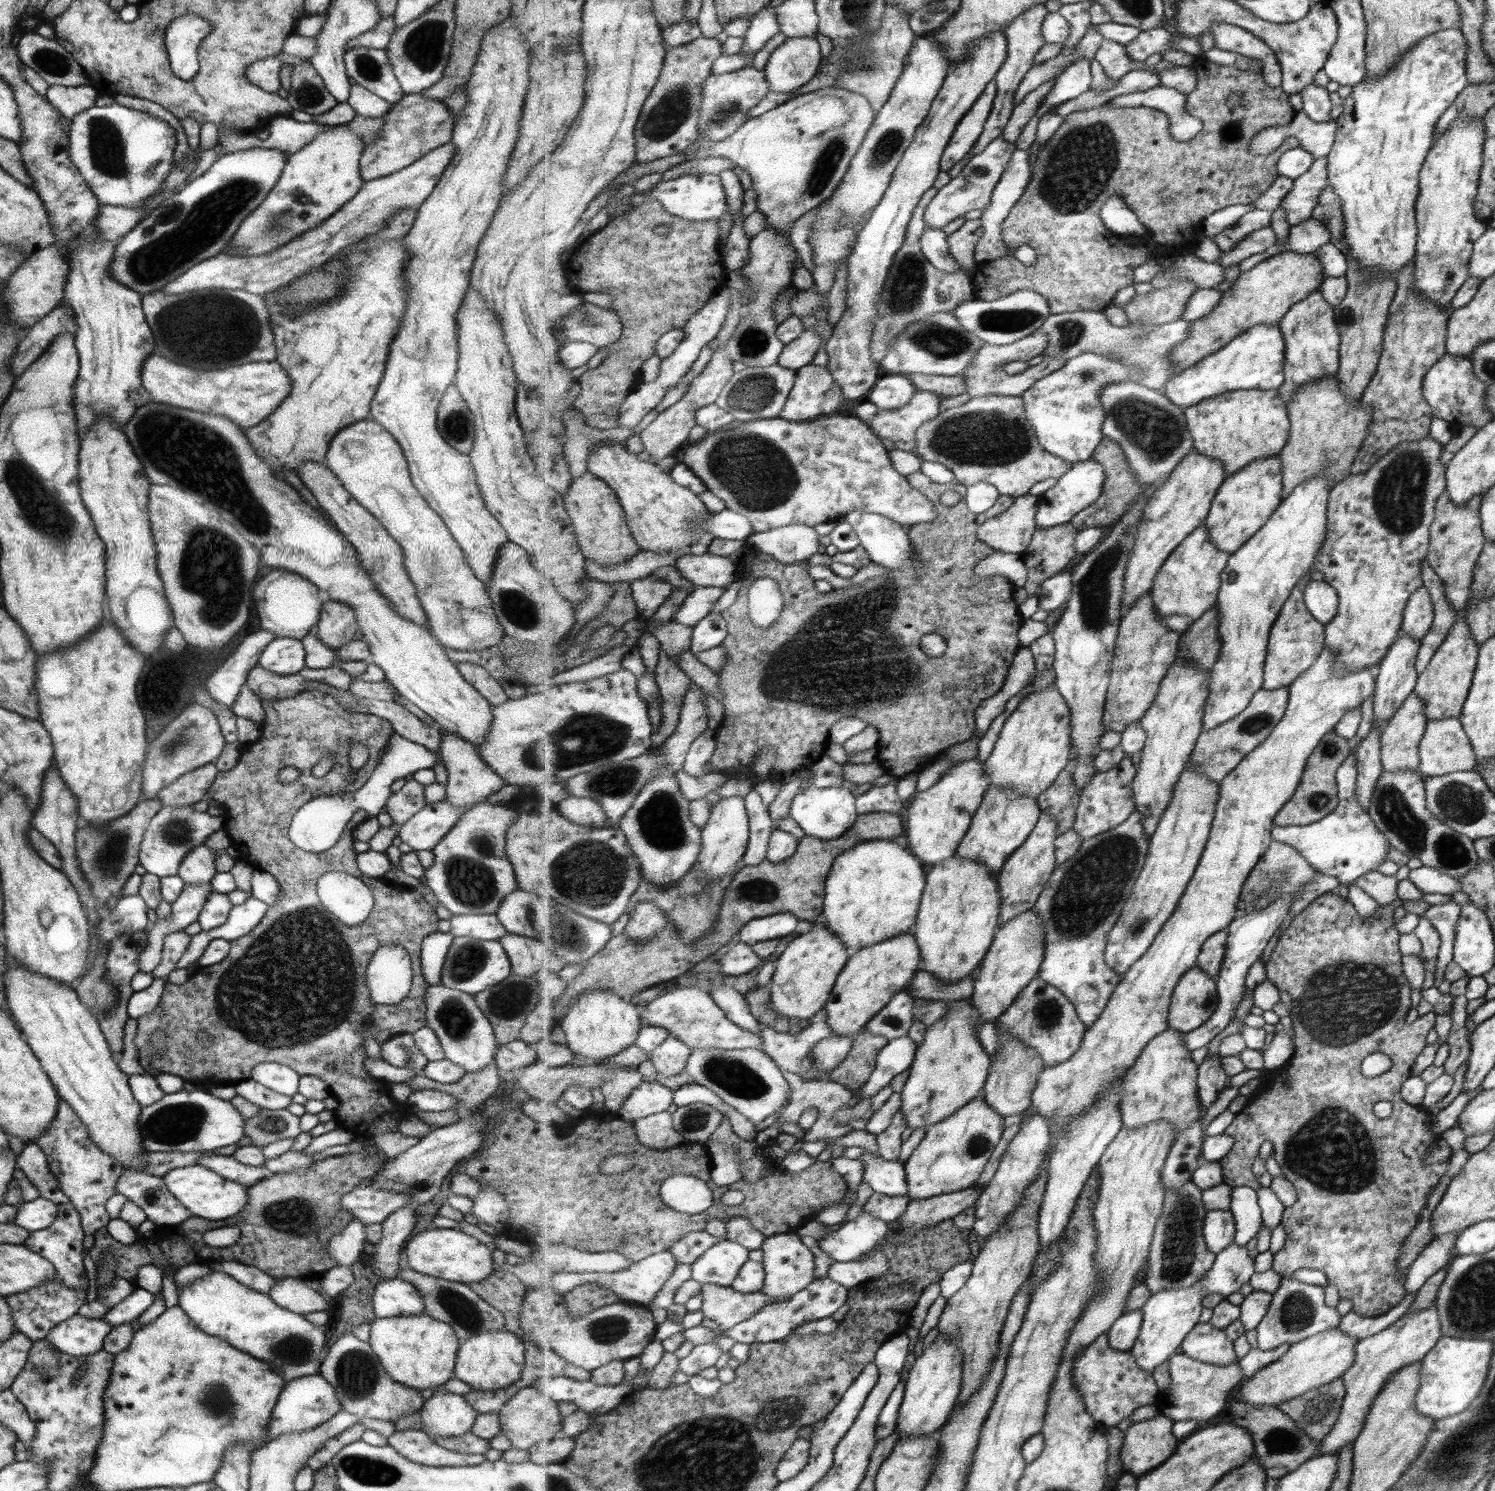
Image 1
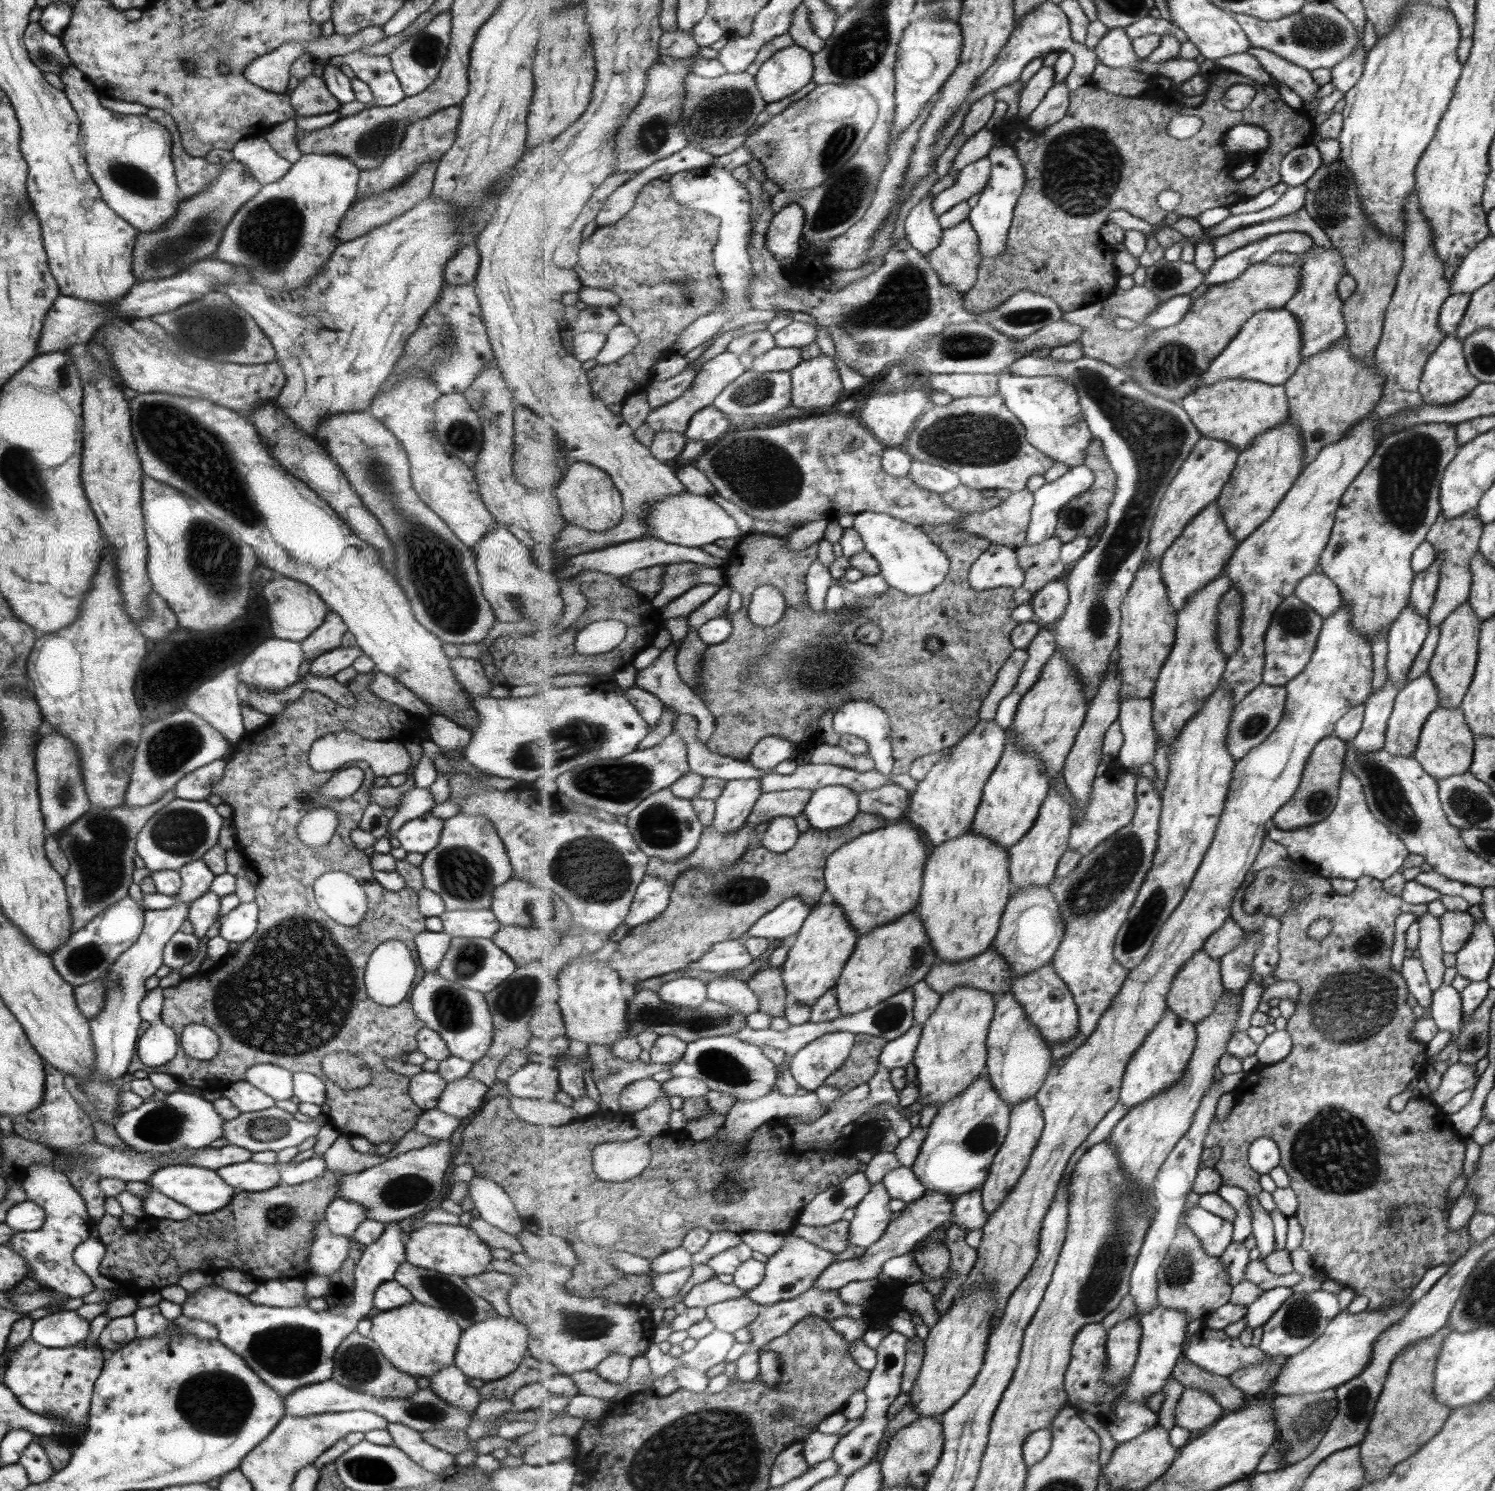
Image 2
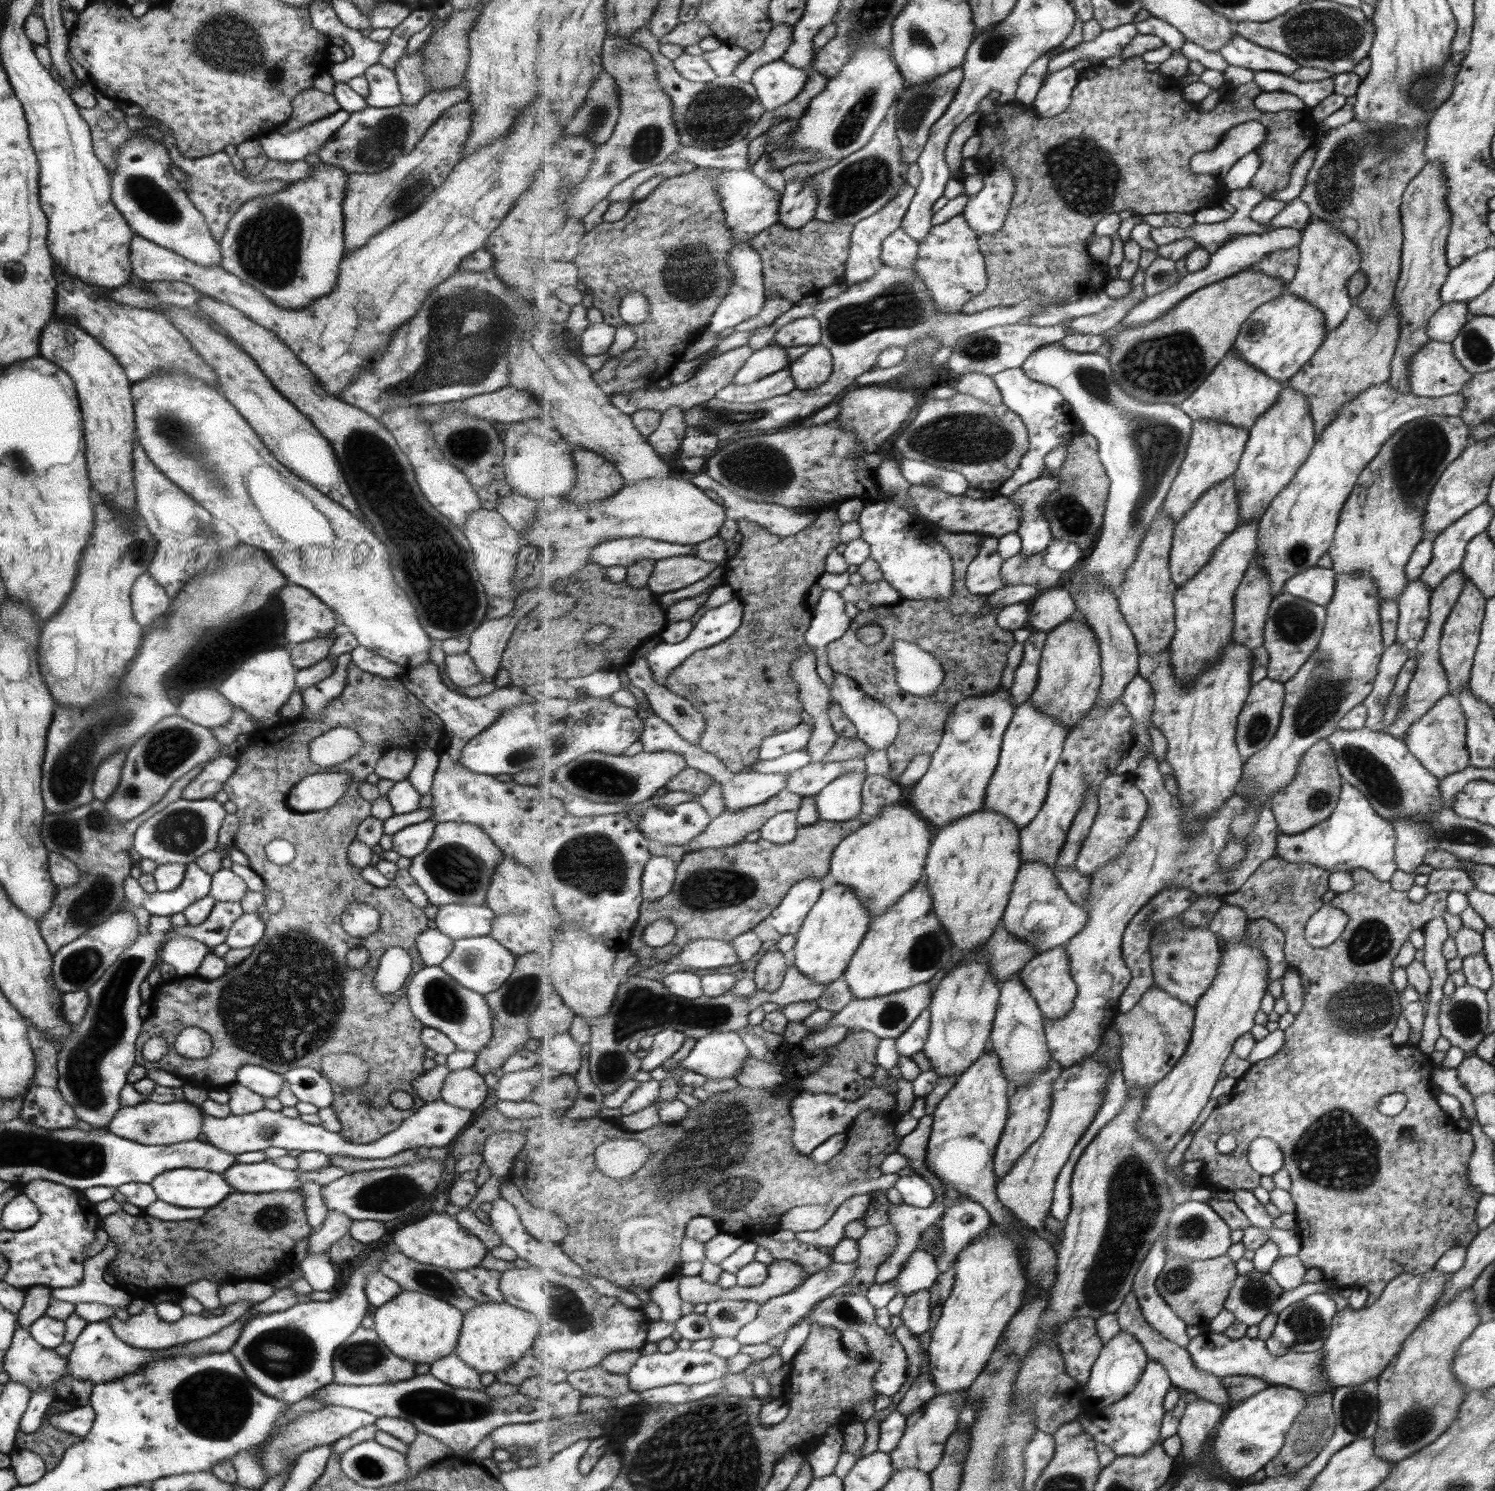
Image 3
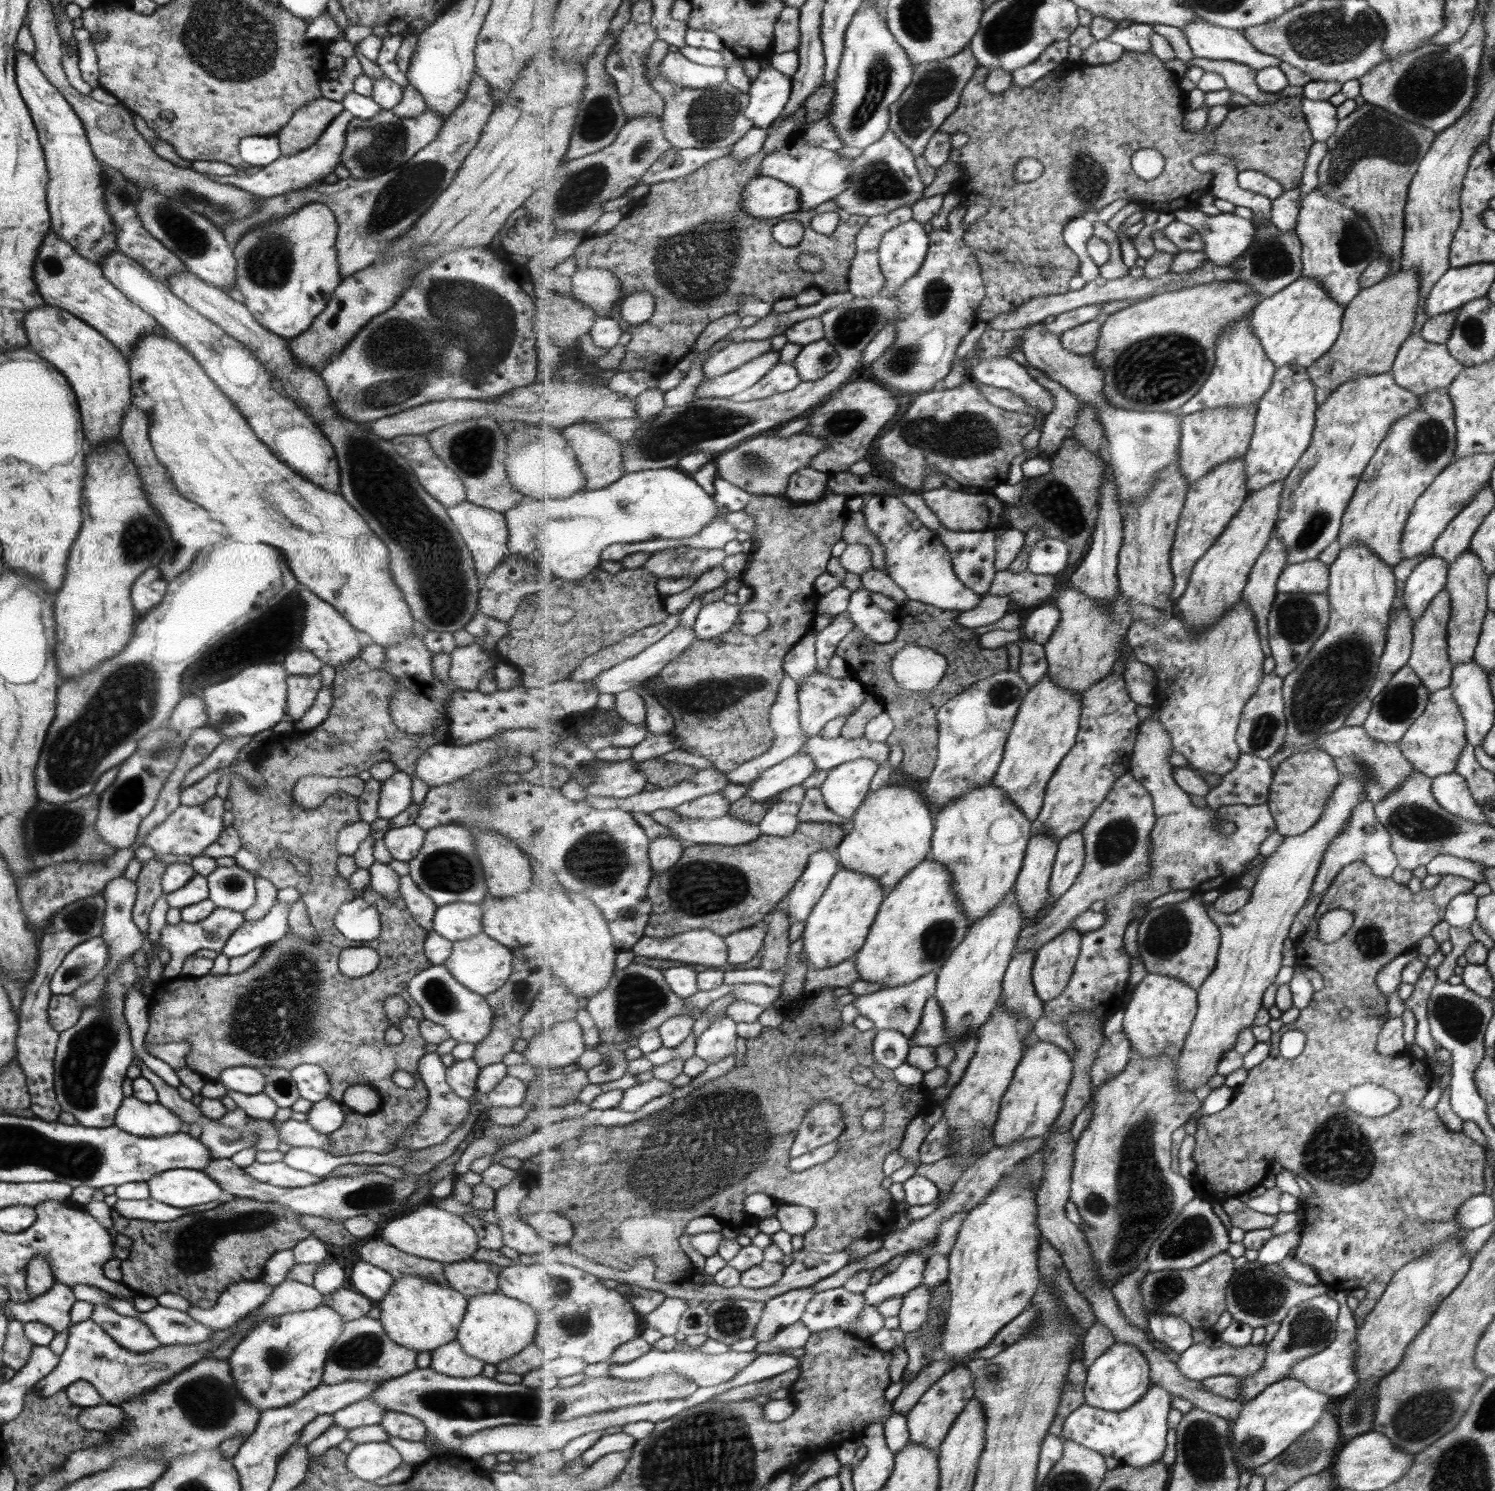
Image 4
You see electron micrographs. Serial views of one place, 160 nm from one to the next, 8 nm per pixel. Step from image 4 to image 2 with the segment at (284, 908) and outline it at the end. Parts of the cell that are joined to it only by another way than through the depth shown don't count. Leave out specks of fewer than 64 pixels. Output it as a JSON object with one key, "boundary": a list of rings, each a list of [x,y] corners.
{"boundary":[[[256,902],[239,903],[219,918],[218,935],[228,943],[240,943],[247,940],[258,924],[258,906]]]}

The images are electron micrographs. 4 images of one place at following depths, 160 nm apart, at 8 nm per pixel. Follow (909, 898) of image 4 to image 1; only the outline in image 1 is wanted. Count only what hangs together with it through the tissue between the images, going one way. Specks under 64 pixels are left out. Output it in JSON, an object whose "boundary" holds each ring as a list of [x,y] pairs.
{"boundary":[[[913,932],[853,951],[824,1008],[834,1034],[849,1036],[865,1030],[866,1024],[897,993],[907,990],[910,980],[919,972],[921,962],[922,950]]]}

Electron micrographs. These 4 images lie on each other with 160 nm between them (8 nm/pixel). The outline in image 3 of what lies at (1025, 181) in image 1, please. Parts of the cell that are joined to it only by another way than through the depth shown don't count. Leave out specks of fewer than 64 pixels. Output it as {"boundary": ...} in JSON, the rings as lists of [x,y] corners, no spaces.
{"boundary":[[[1003,163],[989,172],[984,171],[983,175],[984,187],[979,193],[969,196],[963,214],[978,234],[991,235],[1005,225],[1015,195],[1015,180]]]}

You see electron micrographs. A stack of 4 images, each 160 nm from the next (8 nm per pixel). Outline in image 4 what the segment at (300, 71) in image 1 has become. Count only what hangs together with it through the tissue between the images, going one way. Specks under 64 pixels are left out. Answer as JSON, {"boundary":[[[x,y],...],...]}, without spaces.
{"boundary":[[[322,96],[297,108],[286,125],[275,134],[280,154],[298,153],[312,145],[325,126],[343,110],[340,102]]]}

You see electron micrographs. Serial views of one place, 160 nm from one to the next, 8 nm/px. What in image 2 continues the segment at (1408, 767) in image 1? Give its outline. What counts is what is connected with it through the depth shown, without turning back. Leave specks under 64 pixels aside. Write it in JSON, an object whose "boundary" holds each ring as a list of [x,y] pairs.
{"boundary":[[[1427,672],[1413,681],[1407,681],[1397,691],[1390,719],[1386,723],[1385,744],[1382,746],[1389,754],[1412,756],[1423,722],[1425,722],[1429,713],[1438,708],[1436,691],[1435,683],[1431,681]]]}

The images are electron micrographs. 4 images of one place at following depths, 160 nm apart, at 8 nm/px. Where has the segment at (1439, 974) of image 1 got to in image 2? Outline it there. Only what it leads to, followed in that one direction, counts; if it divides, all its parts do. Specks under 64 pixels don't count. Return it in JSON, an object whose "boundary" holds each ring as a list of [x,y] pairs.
{"boundary":[[[1445,911],[1439,916],[1440,947],[1442,952],[1455,954],[1472,933],[1473,919],[1465,911]]]}

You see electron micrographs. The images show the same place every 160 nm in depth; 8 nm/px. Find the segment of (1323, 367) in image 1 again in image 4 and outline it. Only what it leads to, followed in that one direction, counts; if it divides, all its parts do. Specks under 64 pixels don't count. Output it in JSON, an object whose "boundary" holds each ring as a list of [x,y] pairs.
{"boundary":[[[1317,188],[1302,200],[1296,230],[1303,243],[1302,274],[1322,282],[1331,301],[1346,307],[1361,290],[1358,278],[1363,270],[1380,256],[1377,235],[1371,231],[1371,224],[1353,209],[1331,201]]]}

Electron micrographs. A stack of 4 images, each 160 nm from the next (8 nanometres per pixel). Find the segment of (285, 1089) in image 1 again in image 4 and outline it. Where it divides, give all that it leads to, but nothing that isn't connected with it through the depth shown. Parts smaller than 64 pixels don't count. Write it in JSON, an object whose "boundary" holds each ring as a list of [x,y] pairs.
{"boundary":[[[250,1066],[226,1068],[220,1072],[217,1081],[226,1089],[247,1095],[259,1094],[265,1086],[263,1070]]]}

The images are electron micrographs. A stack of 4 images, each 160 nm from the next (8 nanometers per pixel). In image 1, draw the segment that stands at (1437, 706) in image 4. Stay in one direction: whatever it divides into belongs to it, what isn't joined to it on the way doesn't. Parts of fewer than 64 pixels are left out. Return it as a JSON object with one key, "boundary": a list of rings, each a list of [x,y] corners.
{"boundary":[[[1458,718],[1427,721],[1418,744],[1418,757],[1418,772],[1421,776],[1442,776],[1454,771],[1473,771],[1476,767],[1473,749]]]}

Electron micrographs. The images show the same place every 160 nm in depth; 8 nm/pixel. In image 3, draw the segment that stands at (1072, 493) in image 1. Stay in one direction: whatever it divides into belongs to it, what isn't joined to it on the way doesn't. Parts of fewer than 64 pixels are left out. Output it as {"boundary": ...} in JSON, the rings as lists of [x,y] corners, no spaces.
{"boundary":[[[1043,475],[1020,486],[1011,497],[1022,508],[1022,524],[1019,536],[1022,538],[1022,552],[1025,558],[1048,549],[1054,536],[1050,522],[1044,515],[1044,504],[1062,485],[1062,478],[1055,475]]]}

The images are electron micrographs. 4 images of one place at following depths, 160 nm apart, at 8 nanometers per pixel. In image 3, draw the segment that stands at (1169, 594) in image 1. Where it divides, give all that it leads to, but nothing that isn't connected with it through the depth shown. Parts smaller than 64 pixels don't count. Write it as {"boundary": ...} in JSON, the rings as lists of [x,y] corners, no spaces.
{"boundary":[[[1232,476],[1203,493],[1195,506],[1189,509],[1186,516],[1175,527],[1170,552],[1170,569],[1177,586],[1185,585],[1198,572],[1206,568],[1222,542],[1240,525],[1240,497],[1235,483]]]}

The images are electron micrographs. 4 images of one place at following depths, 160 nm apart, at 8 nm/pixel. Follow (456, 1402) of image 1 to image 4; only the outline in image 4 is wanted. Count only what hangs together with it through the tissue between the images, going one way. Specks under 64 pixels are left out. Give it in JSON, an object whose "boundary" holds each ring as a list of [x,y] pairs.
{"boundary":[[[454,1339],[430,1352],[431,1370],[451,1378],[479,1376],[484,1362],[467,1356]]]}

